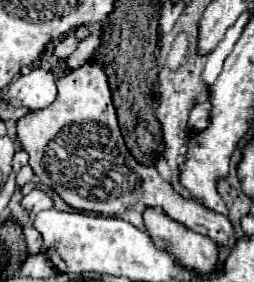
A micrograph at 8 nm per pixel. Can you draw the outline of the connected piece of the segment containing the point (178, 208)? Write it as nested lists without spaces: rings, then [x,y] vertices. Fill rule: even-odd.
[[[84,62],[80,68],[60,76],[56,86],[58,96],[48,108],[28,112],[16,120],[16,140],[28,152],[28,164],[44,186],[52,188],[68,206],[104,216],[120,216],[134,204],[162,206],[172,220],[228,248],[230,238],[234,238],[234,226],[228,216],[178,196],[154,166],[144,166],[130,154],[120,134],[112,94],[100,64]]]

